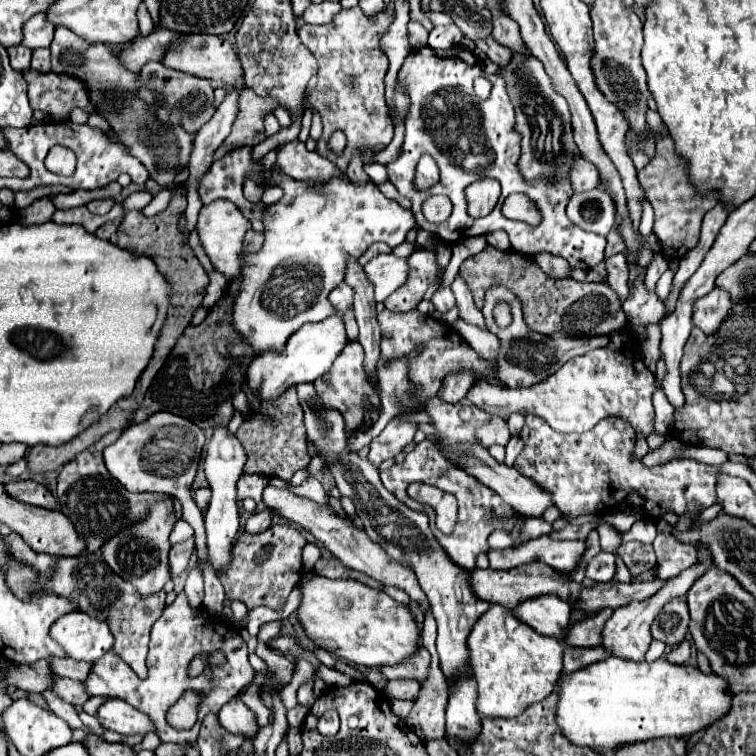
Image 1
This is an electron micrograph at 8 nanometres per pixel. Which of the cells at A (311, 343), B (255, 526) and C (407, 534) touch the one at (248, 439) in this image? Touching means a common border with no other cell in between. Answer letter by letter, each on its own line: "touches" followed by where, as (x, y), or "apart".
A: touches (279, 396)
B: apart
C: touches (303, 412)

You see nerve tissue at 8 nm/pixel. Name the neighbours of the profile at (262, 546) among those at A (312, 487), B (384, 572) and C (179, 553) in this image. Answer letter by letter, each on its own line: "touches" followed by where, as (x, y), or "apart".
A: apart
B: touches (291, 523)
C: apart

